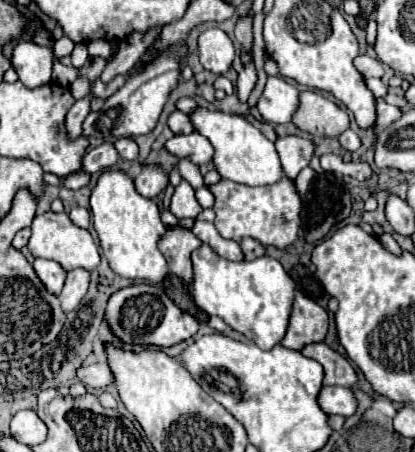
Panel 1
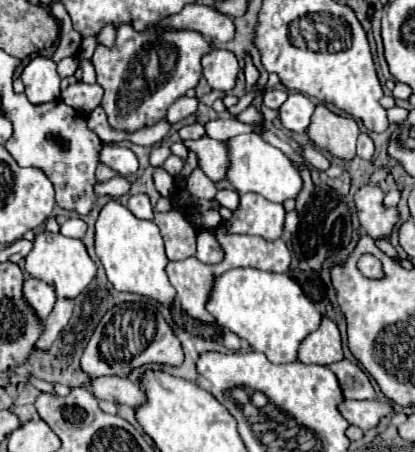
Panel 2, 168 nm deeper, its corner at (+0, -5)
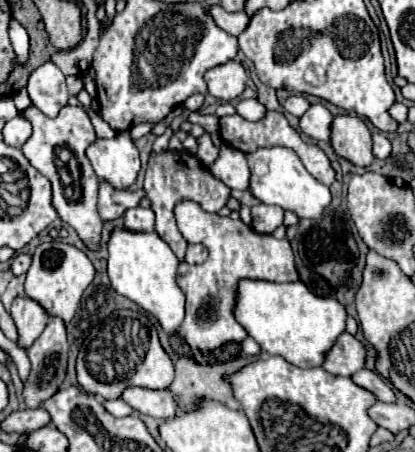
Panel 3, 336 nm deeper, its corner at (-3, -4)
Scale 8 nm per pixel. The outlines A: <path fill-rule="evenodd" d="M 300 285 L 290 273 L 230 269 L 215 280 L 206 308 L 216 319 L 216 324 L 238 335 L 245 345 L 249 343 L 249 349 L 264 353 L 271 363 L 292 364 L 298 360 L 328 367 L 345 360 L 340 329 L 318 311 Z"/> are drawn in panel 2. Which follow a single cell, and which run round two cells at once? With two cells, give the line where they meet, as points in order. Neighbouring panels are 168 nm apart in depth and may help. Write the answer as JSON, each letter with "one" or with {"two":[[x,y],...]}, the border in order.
{"A":{"two":[[324,315],[321,318],[319,327],[300,343],[297,349],[298,359]]}}

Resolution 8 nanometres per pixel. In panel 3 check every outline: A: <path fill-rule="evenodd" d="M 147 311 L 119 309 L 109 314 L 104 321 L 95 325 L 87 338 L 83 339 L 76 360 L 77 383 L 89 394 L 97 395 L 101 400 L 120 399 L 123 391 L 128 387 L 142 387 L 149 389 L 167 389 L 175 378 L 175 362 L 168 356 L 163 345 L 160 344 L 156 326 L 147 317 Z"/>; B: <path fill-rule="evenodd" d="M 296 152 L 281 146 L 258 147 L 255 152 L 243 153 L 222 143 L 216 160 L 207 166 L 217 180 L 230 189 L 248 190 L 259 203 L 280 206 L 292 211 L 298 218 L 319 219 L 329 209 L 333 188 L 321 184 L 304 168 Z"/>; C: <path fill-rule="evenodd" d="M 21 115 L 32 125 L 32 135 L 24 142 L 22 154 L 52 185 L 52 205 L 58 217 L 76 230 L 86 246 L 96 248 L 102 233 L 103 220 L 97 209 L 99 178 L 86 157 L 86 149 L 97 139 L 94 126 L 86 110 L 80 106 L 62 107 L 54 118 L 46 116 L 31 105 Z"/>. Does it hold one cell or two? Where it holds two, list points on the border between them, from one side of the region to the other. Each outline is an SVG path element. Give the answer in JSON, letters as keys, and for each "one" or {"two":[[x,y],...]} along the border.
{"A":"one","B":{"two":[[245,153],[244,157],[249,169],[248,189]]},"C":"one"}

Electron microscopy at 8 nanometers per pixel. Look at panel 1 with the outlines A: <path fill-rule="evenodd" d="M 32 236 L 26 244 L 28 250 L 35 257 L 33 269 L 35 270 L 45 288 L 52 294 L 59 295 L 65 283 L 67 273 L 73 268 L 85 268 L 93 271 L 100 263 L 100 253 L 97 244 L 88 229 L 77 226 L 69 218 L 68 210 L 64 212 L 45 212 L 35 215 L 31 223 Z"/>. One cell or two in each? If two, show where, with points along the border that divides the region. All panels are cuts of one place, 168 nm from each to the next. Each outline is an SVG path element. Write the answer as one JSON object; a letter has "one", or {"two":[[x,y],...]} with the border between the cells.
{"A":{"two":[[35,257],[54,259],[67,271]]}}

